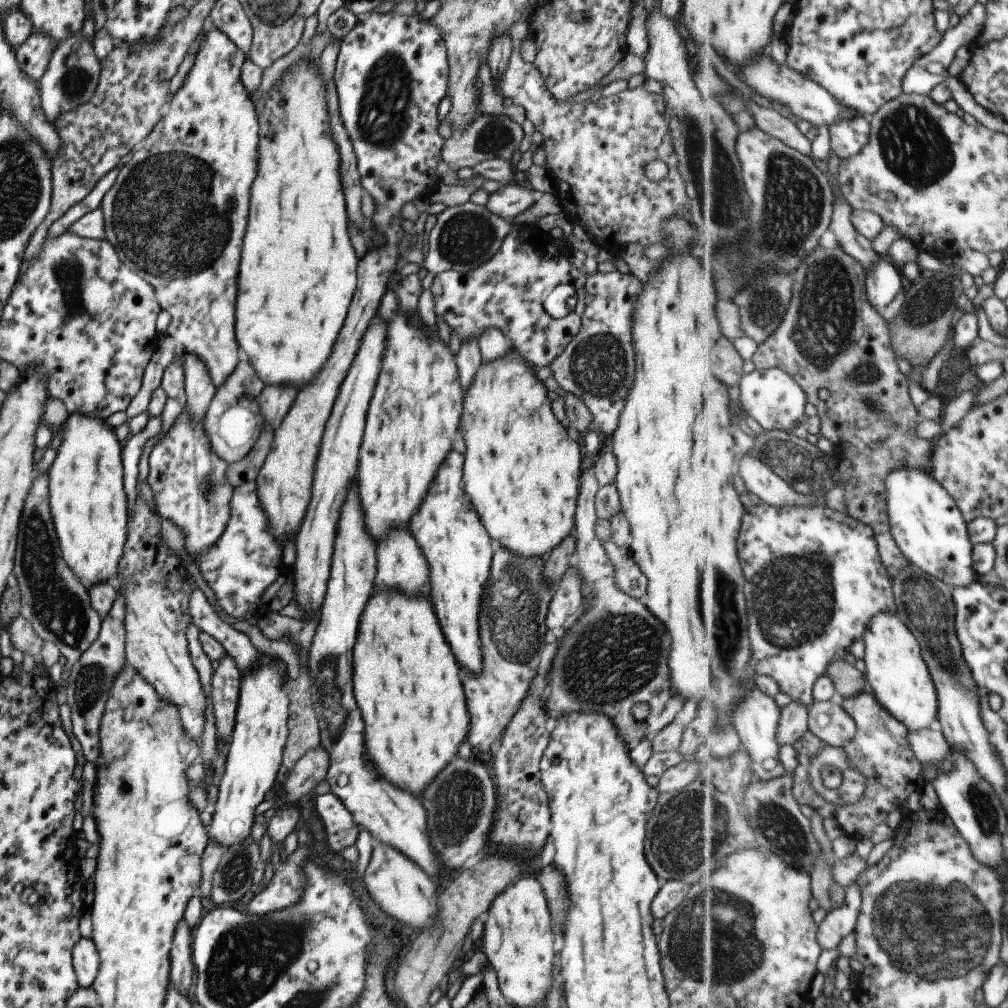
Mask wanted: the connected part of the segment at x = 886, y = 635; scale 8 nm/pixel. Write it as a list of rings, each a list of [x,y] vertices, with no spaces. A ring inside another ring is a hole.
[[[882,613],[871,622],[864,639],[867,644],[867,655],[864,658],[867,666],[866,675],[877,699],[911,731],[930,728],[934,720],[939,718],[939,687],[936,686],[931,666],[924,658],[923,646],[915,631],[899,613]]]

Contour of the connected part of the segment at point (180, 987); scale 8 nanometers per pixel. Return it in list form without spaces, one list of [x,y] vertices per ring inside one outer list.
[[[184,919],[178,923],[170,951],[170,980],[175,989],[183,995],[188,994],[188,990],[192,988],[194,980],[194,963],[192,960],[192,932],[188,928]]]

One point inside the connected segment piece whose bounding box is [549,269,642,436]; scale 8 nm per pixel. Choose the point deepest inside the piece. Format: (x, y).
(597, 366)

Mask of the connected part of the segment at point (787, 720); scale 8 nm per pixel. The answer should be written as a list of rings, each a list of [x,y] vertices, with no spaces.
[[[793,701],[783,708],[782,720],[778,729],[779,743],[784,745],[796,744],[811,730],[810,707]]]

